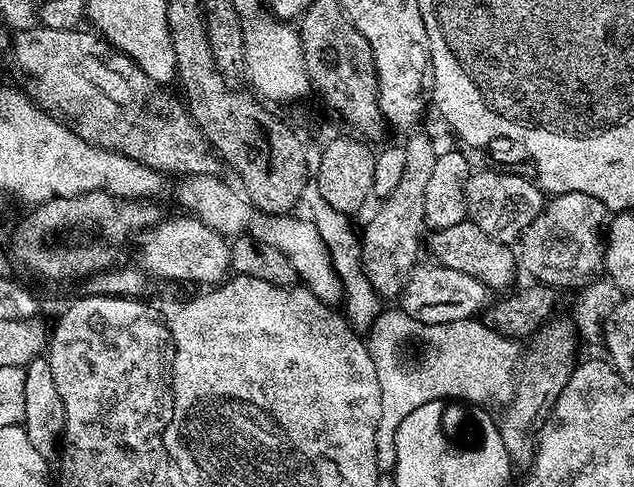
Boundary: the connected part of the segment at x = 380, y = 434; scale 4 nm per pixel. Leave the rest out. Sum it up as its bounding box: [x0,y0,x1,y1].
[367,307,519,471]

